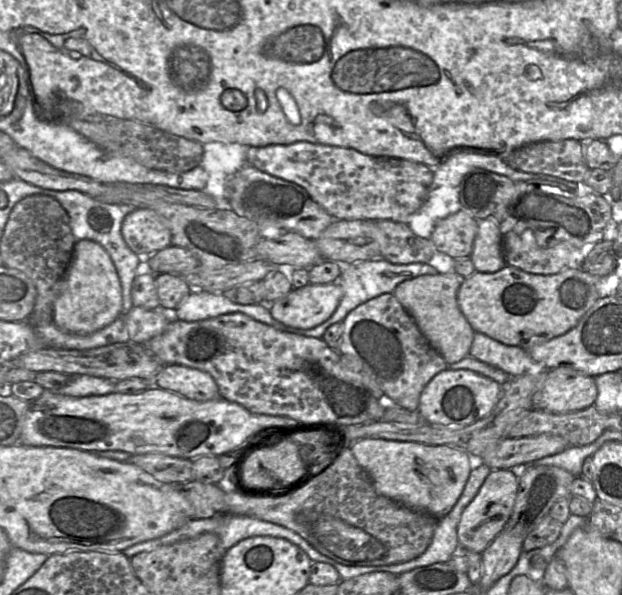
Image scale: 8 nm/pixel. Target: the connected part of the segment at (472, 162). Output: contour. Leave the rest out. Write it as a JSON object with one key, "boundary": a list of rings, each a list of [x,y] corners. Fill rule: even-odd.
{"boundary":[[[457,153],[434,168],[431,189],[440,186],[459,186],[465,174],[474,168],[482,168],[506,176],[512,181],[545,180],[566,186],[572,190],[584,190],[584,183],[568,181],[556,176],[528,173],[510,167],[502,158],[477,153]]]}

